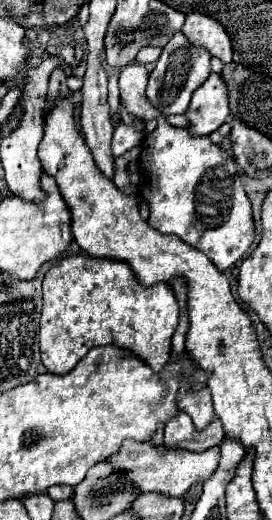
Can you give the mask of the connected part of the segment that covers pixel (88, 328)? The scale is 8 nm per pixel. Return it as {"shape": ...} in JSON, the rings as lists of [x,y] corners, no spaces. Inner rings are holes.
{"shape":[[[68,255],[54,265],[42,287],[40,351],[50,373],[64,375],[98,345],[124,345],[152,369],[160,371],[170,359],[170,339],[178,325],[178,303],[168,283],[142,287],[130,265],[114,259]]]}

